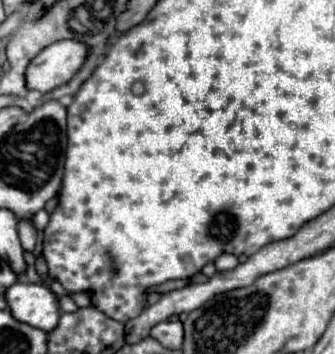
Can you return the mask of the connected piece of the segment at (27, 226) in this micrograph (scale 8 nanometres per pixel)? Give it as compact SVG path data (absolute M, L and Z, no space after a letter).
M32 217L20 219L20 223L18 223L18 235L20 235L22 247L26 251L32 251L34 249L34 243L36 243L36 227L34 227Z

